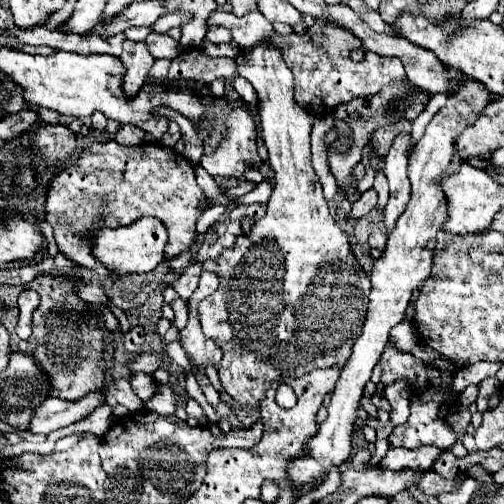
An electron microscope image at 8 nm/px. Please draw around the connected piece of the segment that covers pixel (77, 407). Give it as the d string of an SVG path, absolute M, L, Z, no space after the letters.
M89 393L83 399L73 401L73 403L55 399L55 397L47 397L35 409L35 415L31 415L31 423L27 425L27 431L35 433L35 435L49 435L55 429L81 421L103 401L105 401L105 397L101 393Z

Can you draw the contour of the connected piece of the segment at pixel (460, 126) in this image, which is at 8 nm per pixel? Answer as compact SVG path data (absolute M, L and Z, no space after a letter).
M465 79L457 87L453 95L447 97L445 107L441 107L431 123L427 125L425 135L417 141L413 155L409 159L409 179L411 179L411 199L405 207L405 213L397 219L397 227L389 233L387 247L383 255L375 261L371 271L371 293L369 293L369 309L367 317L361 329L361 337L353 343L353 353L341 371L341 377L337 379L335 391L331 393L331 405L329 405L329 417L319 427L317 435L313 435L305 445L305 457L295 461L289 467L289 479L295 485L305 485L315 479L323 479L329 473L331 465L343 463L351 453L351 433L355 423L355 413L359 409L359 399L363 395L365 383L371 377L371 369L375 363L379 363L383 349L389 339L389 331L393 325L403 321L403 315L407 311L409 299L413 291L429 279L433 269L433 255L435 255L435 243L437 233L443 229L443 223L447 221L447 197L443 195L443 187L439 187L439 179L453 175L461 167L461 157L455 151L455 139L479 119L483 109L491 103L491 93L487 87L483 87L477 79Z

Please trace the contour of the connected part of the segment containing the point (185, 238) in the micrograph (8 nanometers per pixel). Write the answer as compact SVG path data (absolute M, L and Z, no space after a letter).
M105 141L105 143L91 143L87 149L83 149L83 153L81 153L75 161L69 161L67 167L59 171L59 175L57 175L55 181L51 183L51 191L49 191L49 195L47 195L47 205L45 205L47 217L45 217L45 219L47 219L47 223L53 227L55 241L57 241L57 245L59 245L59 251L61 251L61 253L65 253L65 255L67 255L71 261L75 261L75 263L97 271L99 275L107 275L107 269L103 267L103 263L99 263L99 259L95 259L95 255L91 255L91 247L87 247L87 239L83 239L83 231L99 231L99 229L103 229L103 227L111 227L111 229L113 229L113 227L123 227L123 225L129 225L129 223L133 223L135 219L139 219L139 217L143 217L143 215L147 213L147 215L153 215L153 217L161 219L161 221L165 223L165 227L169 229L169 243L167 243L165 255L167 255L167 257L175 257L175 255L179 255L181 251L185 251L185 249L191 245L191 241L193 241L195 221L198 220L200 214L198 207L204 198L205 196L202 190L199 189L199 185L197 185L197 181L195 181L193 165L191 165L181 153L177 153L175 149L163 147L163 145L159 145L159 143L141 143L141 145L129 145L129 147L127 147L127 145L119 145L117 141Z

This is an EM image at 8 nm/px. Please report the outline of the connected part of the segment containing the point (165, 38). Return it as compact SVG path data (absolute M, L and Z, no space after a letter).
M151 31L145 39L149 53L155 59L175 59L175 39L171 39L169 35L163 33L155 33Z

